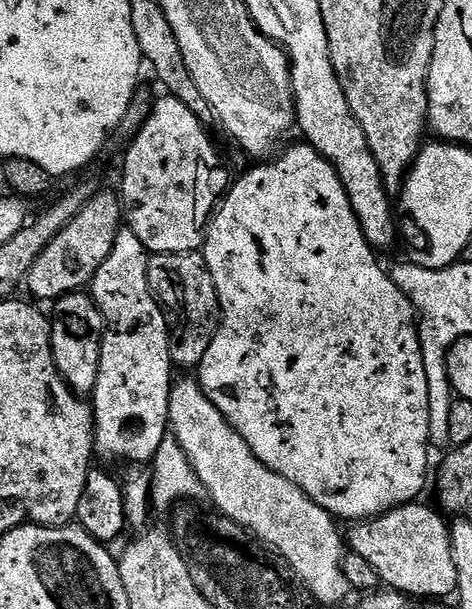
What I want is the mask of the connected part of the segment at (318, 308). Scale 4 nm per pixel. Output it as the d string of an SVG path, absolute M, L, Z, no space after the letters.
M299 143L293 149L288 149L284 154L281 152L273 165L264 165L268 163L256 163L249 173L244 173L240 178L231 182L230 188L225 192L213 218L208 223L208 232L204 239L204 262L208 264L210 275L214 279L214 287L220 296L220 324L216 327L216 334L210 343L210 347L206 351L206 355L201 359L198 366L198 380L200 382L200 390L205 393L210 399L210 403L214 403L214 407L218 407L218 411L222 411L222 415L230 423L230 427L234 427L234 431L238 431L238 435L242 435L242 439L246 439L246 443L250 447L250 451L259 459L266 467L270 467L270 471L274 471L278 475L282 475L282 479L290 479L290 483L297 485L303 493L306 494L314 503L318 503L318 507L322 507L327 513L339 519L341 522L359 523L367 521L374 517L380 517L384 513L388 513L391 509L397 509L399 505L411 505L417 500L416 497L424 489L424 484L429 484L430 473L428 477L428 449L430 450L430 442L428 440L428 432L430 431L430 390L426 388L426 367L422 363L422 347L420 346L420 330L418 328L418 314L412 308L412 300L403 293L395 280L380 266L380 261L377 254L374 252L371 245L368 244L366 235L362 231L362 227L358 223L358 219L354 215L354 211L350 207L350 199L346 195L346 191L342 187L342 183L338 179L338 175L334 171L334 167L325 159L321 153L312 145L307 143Z

